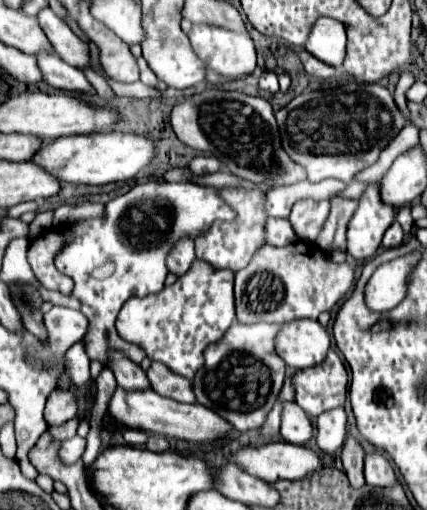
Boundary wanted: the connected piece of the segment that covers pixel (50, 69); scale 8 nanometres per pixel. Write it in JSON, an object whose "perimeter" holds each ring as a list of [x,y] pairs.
{"perimeter":[[[41,52],[37,54],[39,68],[43,70],[45,82],[61,92],[81,92],[81,94],[95,94],[95,88],[89,84],[85,74],[69,64],[65,64],[55,52]]]}

